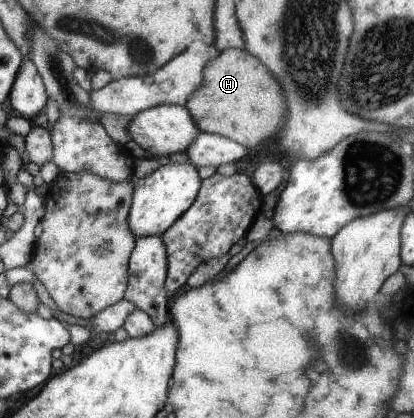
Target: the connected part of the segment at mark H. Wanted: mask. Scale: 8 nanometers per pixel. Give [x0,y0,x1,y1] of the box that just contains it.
[185,48,286,149]

